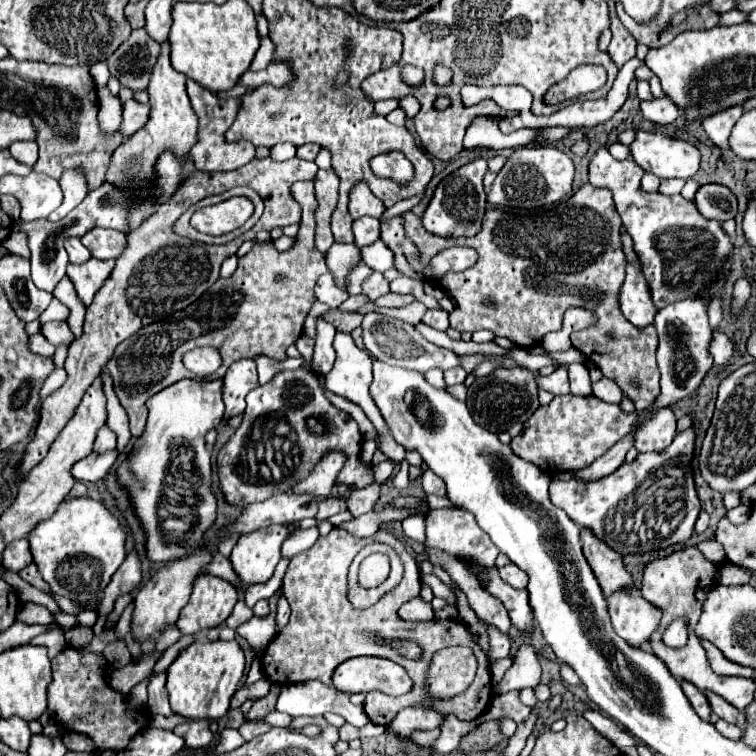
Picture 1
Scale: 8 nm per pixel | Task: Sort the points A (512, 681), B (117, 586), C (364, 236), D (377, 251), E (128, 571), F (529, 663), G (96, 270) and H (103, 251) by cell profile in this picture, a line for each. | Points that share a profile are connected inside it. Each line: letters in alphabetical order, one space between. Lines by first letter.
A F
B E
C
D
G
H

